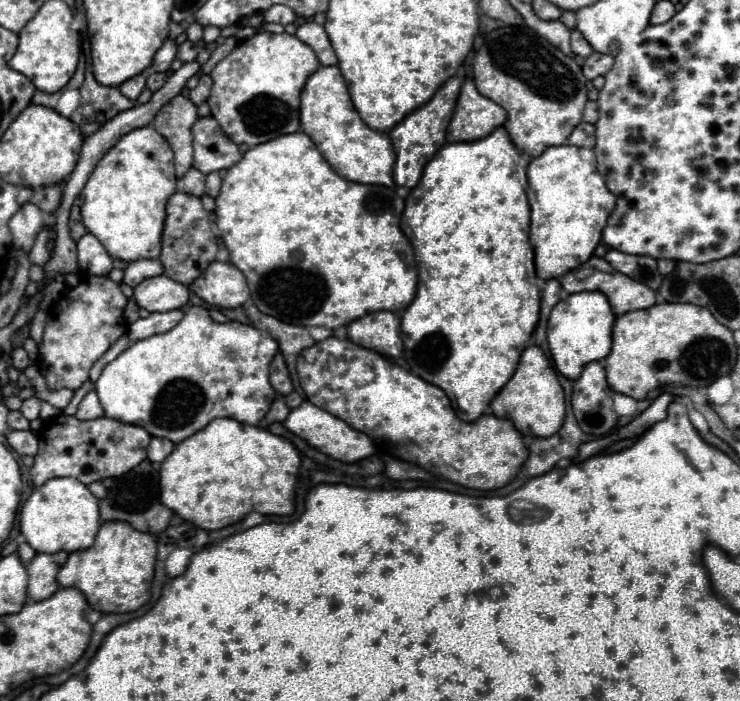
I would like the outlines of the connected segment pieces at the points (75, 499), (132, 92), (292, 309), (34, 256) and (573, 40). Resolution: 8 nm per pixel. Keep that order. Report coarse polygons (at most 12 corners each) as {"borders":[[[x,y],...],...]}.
{"borders":[[[52,478],[20,510],[36,552],[94,544],[98,498],[76,478]],[[142,74],[122,82],[118,88],[126,98],[136,100],[146,86]],[[304,132],[222,174],[216,260],[336,330],[416,294],[392,188]],[[44,228],[32,250],[32,264],[46,264],[48,262],[48,228]],[[578,30],[570,32],[572,52],[582,58],[592,54],[592,46]]]}

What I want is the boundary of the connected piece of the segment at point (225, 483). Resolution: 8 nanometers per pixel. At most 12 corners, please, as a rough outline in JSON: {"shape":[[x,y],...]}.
{"shape":[[212,420],[160,468],[160,498],[220,530],[294,512],[300,454]]}

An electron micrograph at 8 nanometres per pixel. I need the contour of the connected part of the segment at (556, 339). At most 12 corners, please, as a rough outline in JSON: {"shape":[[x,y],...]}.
{"shape":[[602,292],[560,300],[548,322],[558,372],[576,380],[612,348]]}

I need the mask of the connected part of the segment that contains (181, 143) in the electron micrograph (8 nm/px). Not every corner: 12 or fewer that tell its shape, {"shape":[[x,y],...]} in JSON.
{"shape":[[182,94],[164,104],[154,128],[174,152],[178,178],[192,166],[196,104]]}

